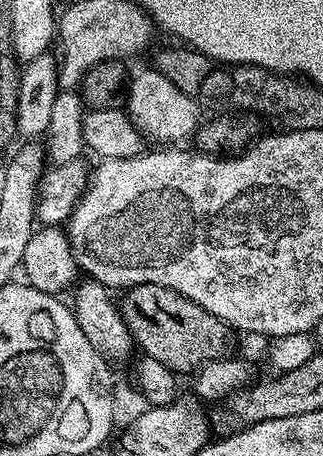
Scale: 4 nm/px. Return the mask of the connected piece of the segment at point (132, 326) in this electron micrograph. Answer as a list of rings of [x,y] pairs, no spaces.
[[[157,284],[132,286],[121,298],[123,319],[129,328],[134,345],[153,360],[161,360],[176,375],[190,375],[211,359],[222,359],[227,346],[229,327],[217,316],[205,312],[193,300],[181,296],[173,288]]]

